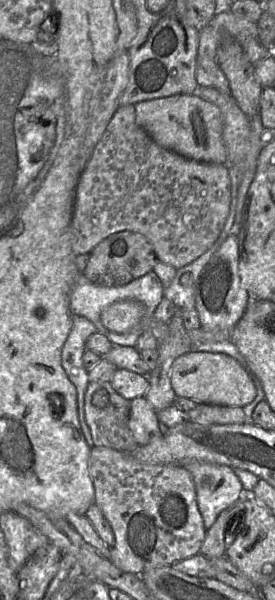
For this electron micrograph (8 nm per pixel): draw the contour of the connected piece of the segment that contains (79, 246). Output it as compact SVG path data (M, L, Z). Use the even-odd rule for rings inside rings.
M134 105L119 106L112 116L102 138L95 146L92 156L81 174L77 185L73 213L73 252L76 256L90 254L94 247L108 236L121 231L133 231L142 234L151 242L158 261L178 270L202 256L217 240L229 215L230 202L231 180L228 169L224 164L191 160L159 146L147 132L136 123Z

